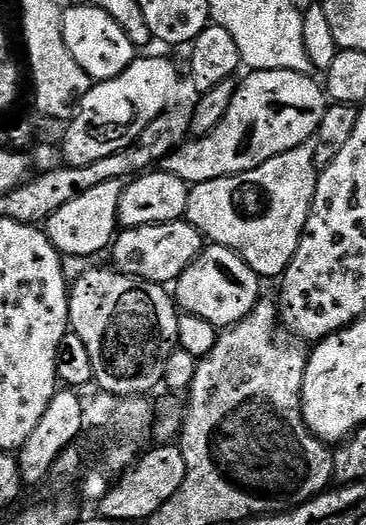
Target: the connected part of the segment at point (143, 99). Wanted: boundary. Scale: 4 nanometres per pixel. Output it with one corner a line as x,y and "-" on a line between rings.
138,56
130,66
119,76
106,82
96,83
87,92
87,96
79,103
79,109
74,113
65,132
64,161
70,166
86,166
95,160
103,160
103,156
111,156
111,152
119,152
119,148
127,148
161,114
170,109
169,97
177,90
177,70
165,58
144,58

